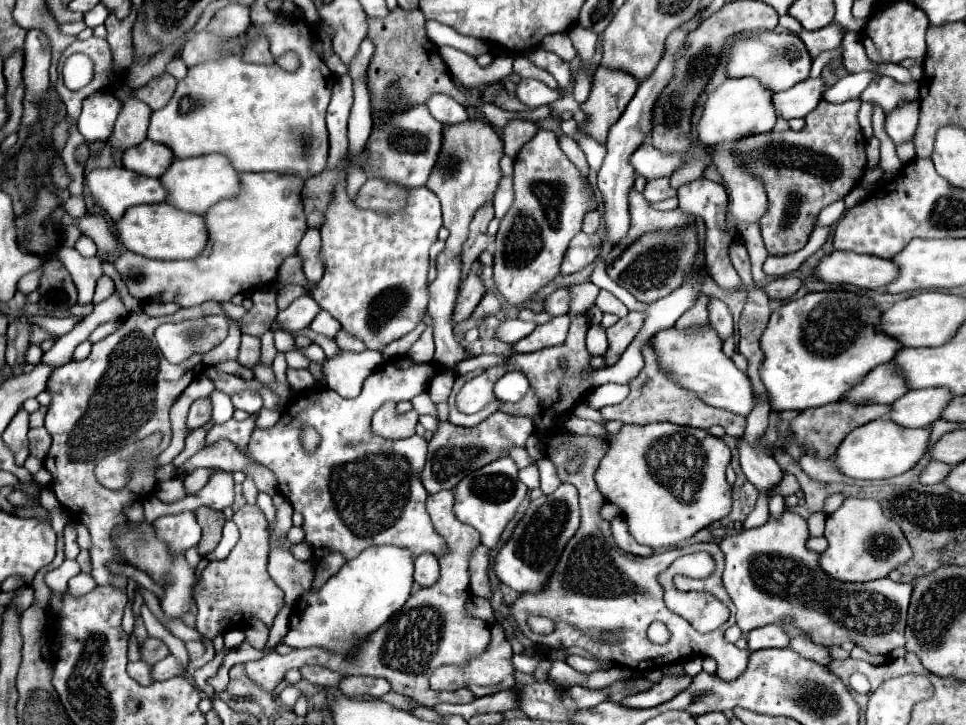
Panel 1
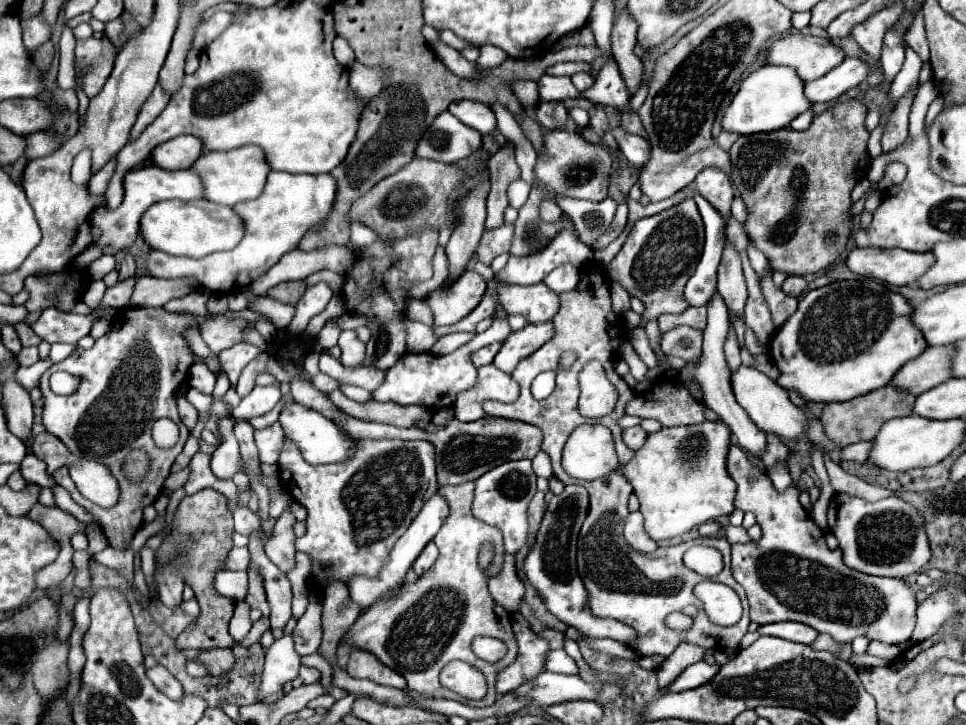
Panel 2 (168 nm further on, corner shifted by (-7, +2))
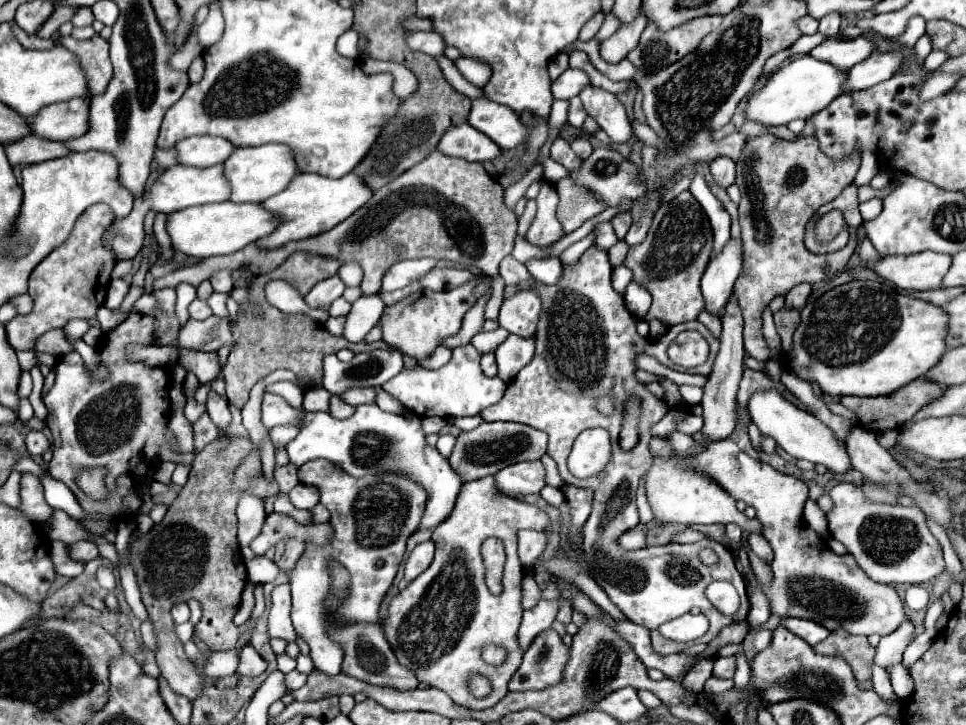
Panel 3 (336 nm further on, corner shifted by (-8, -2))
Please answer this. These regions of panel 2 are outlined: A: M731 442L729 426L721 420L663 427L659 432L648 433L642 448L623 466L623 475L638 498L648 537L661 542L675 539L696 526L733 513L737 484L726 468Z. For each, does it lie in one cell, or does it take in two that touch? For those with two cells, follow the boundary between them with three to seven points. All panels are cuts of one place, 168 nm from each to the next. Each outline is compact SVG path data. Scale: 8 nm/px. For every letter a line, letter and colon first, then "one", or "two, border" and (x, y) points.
A: one

